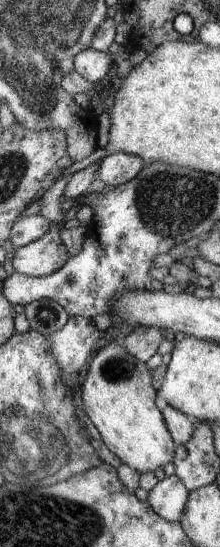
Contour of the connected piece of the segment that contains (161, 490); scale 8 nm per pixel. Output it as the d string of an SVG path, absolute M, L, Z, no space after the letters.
M175 474L166 475L149 491L148 504L153 511L170 522L179 521L190 492Z

